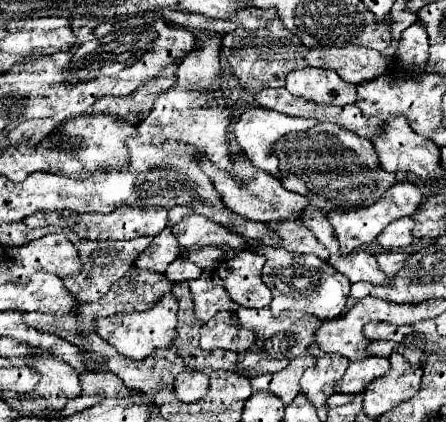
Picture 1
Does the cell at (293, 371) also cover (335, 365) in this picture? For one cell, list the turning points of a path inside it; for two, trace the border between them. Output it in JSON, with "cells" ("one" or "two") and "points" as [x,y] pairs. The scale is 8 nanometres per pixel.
{"cells":"two","points":[[300,393],[300,379],[303,377],[304,371],[306,371],[307,368],[312,367],[312,365],[316,364],[316,357],[314,354]]}

